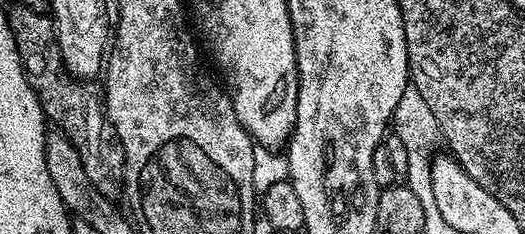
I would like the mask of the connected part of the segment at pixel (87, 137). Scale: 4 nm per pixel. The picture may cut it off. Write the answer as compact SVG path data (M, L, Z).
M65 81L50 83L46 89L46 103L42 106L42 111L45 112L47 120L65 133L72 141L72 145L75 145L84 164L84 173L87 174L88 181L91 181L104 197L117 200L125 188L126 158L122 144L117 138L111 136L108 138L104 133L108 121L99 92L97 95L89 88L89 84L80 81L70 83Z

